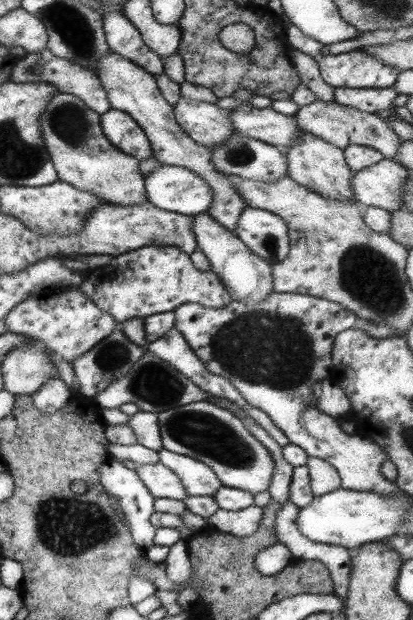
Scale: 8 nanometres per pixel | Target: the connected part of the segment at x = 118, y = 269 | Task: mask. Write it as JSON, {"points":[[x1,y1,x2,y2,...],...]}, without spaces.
{"points":[[168,245,142,246,112,257,108,264,88,271,78,289,98,310,110,314,118,325,126,319,173,311,184,303,221,309,231,301,226,287,212,270,197,270,189,254]]}

